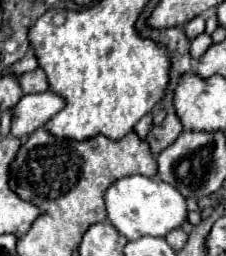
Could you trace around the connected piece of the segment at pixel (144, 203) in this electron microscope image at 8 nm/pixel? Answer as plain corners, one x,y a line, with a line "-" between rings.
134,174
134,176
120,178
106,190
104,198
106,198
108,220
128,240
138,240
146,234
166,236
168,232
182,228
182,224
188,220
186,198
182,194
178,194
178,190
174,190
174,186
162,182
158,176
146,178
146,176

